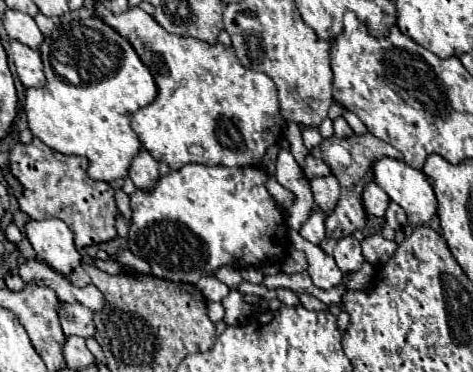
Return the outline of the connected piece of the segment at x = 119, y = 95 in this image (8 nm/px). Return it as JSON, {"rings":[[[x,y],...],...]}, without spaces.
{"rings":[[[99,18],[71,20],[53,30],[39,48],[43,58],[43,72],[47,76],[45,88],[27,88],[25,92],[25,114],[29,122],[29,130],[35,138],[45,142],[49,148],[61,154],[85,156],[89,160],[87,174],[93,180],[113,182],[127,176],[129,164],[133,156],[141,150],[141,142],[137,134],[133,134],[129,126],[129,118],[135,110],[151,104],[157,96],[157,86],[135,50],[131,50],[129,42],[123,42],[115,30],[111,30]]]}

